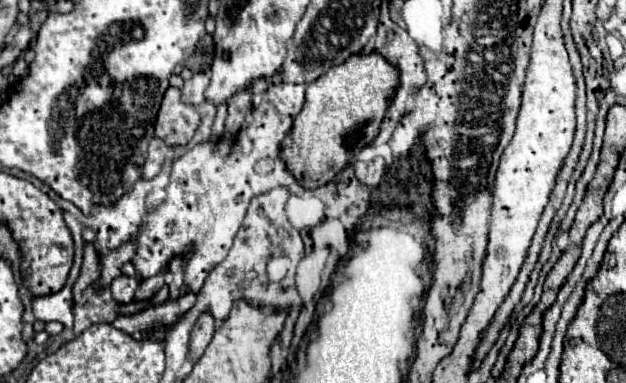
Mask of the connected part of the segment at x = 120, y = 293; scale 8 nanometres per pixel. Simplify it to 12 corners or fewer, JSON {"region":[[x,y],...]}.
{"region":[[118,276],[112,282],[112,296],[128,304],[138,288],[138,278]]}

